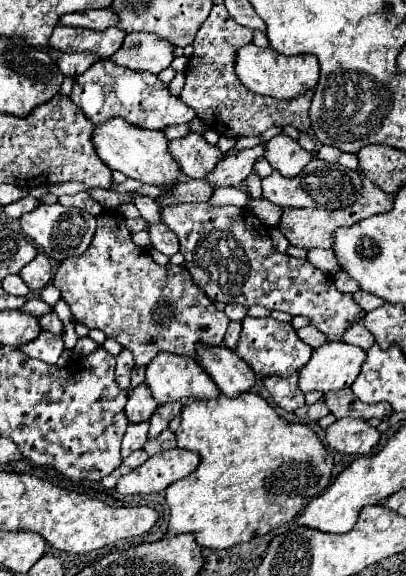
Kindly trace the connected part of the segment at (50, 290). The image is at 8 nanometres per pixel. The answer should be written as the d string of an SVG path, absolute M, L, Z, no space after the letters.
M49 283L49 286L47 286L47 288L43 288L39 296L41 296L41 300L43 300L43 302L47 302L49 306L55 306L55 304L57 304L57 300L61 298L59 290L57 290L57 288L55 288L52 283Z

